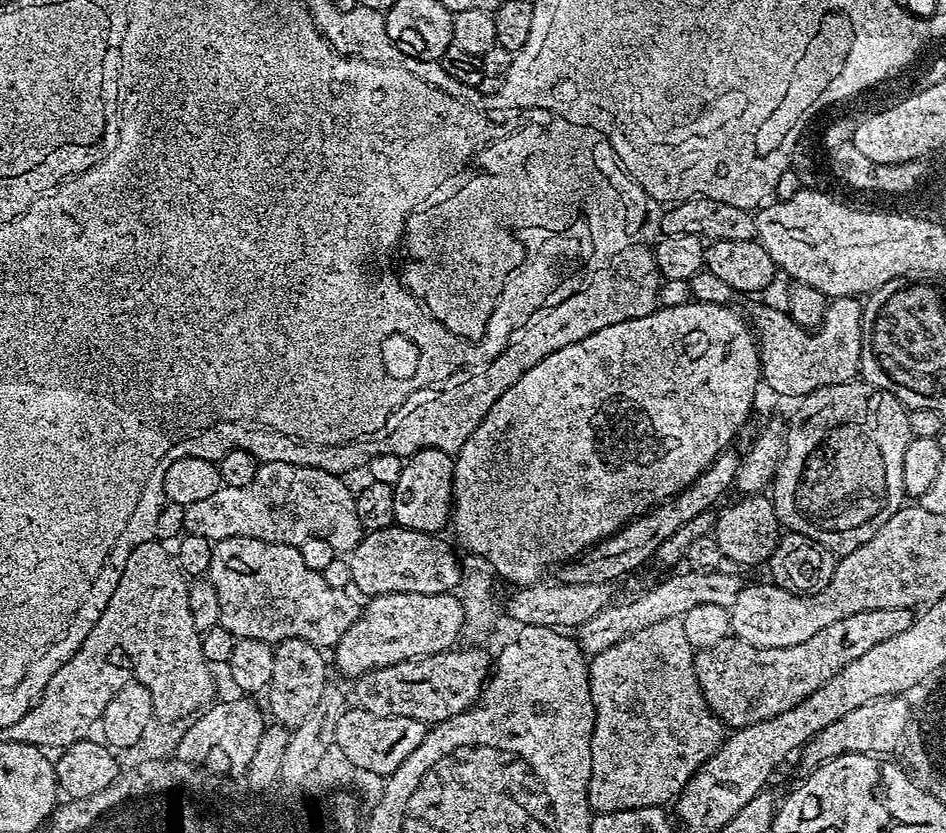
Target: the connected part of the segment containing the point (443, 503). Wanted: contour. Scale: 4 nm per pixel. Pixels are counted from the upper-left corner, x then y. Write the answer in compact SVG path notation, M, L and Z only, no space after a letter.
M423 448L401 464L404 465L392 484L396 524L419 532L443 533L443 528L447 529L452 519L453 457L437 448Z

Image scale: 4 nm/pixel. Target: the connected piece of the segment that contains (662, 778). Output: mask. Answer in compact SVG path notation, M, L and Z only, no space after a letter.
M683 619L663 620L654 626L646 626L644 630L638 630L630 638L626 638L614 646L610 646L608 650L602 650L597 656L591 657L588 665L588 685L590 686L590 698L594 702L594 710L596 711L594 734L590 746L590 786L588 787L588 806L593 813L654 808L667 805L667 800L669 802L675 801L679 794L684 791L687 783L690 782L691 776L711 755L719 750L720 745L726 739L726 725L712 713L696 677L696 658L690 642L686 642Z

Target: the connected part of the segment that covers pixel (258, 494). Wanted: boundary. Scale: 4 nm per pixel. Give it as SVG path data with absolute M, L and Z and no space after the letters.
M290 462L261 463L250 486L221 486L206 498L198 498L198 502L183 505L183 531L189 536L206 538L213 542L226 538L258 538L271 544L299 546L306 542L306 538L322 538L330 542L337 554L351 554L364 537L365 531L362 522L358 522L358 506L353 489L348 489L344 483L341 477L326 470L290 466Z

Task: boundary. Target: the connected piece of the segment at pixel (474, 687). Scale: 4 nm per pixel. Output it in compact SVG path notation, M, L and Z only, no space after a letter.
M460 646L433 656L423 656L420 660L407 660L370 670L355 677L355 703L370 714L414 718L429 726L440 724L446 718L454 718L454 714L462 714L479 701L494 664L493 657L488 657L483 651L485 649L480 646Z

